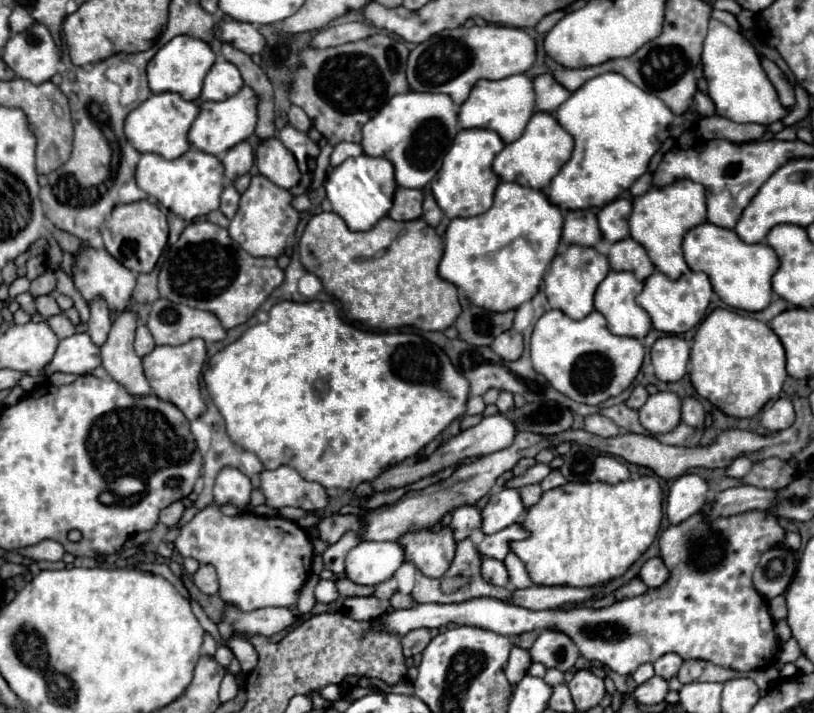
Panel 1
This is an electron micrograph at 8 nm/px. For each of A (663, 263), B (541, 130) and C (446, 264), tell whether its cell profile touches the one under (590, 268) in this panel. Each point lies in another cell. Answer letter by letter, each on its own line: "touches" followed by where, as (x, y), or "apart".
A: apart
B: apart
C: touches (547, 268)

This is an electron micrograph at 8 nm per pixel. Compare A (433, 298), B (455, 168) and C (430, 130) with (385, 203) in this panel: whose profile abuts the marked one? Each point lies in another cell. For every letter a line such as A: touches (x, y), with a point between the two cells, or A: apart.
A: touches (357, 231)
B: apart
C: touches (386, 159)

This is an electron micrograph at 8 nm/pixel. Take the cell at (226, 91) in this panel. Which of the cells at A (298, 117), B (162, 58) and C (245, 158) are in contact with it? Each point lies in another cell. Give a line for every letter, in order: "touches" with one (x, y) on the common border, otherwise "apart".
A: apart
B: touches (204, 78)
C: apart

